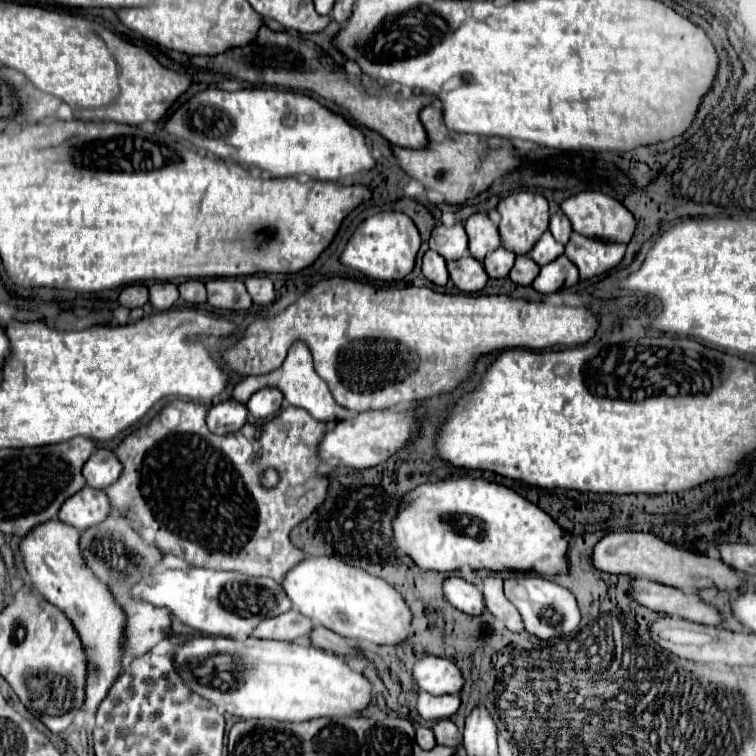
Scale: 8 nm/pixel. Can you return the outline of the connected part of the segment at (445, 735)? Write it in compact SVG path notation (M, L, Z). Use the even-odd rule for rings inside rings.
M450 719L436 721L436 725L432 727L432 731L436 735L436 743L438 745L446 745L446 747L460 747L462 745L458 727Z

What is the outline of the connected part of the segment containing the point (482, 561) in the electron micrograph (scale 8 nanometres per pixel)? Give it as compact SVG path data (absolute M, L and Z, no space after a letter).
M450 479L450 481L438 481L438 483L424 483L420 487L416 487L412 493L408 493L406 497L406 507L402 507L394 519L394 537L398 547L410 555L414 559L414 563L422 569L436 569L436 571L460 571L460 569L490 569L490 571L532 571L538 575L560 575L560 571L568 571L568 539L564 539L564 533L560 529L560 525L548 515L544 513L538 505L526 501L524 497L520 497L518 493L514 493L512 489L498 485L498 483L490 483L490 481L482 481L482 479Z

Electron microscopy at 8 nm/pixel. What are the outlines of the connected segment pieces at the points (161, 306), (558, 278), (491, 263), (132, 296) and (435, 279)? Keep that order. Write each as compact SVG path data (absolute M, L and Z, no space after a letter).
M158 281L150 287L150 301L158 311L170 309L178 301L178 287L170 281Z
M562 255L558 259L554 259L552 263L548 263L548 267L540 269L540 275L534 279L532 287L538 293L548 295L558 289L572 287L576 283L578 283L578 269L566 255Z
M498 247L496 251L486 255L484 269L486 269L490 279L502 279L502 277L508 277L508 273L510 273L510 269L514 265L514 259L516 259L514 253L506 251L504 247Z
M128 285L122 289L120 293L120 305L134 309L134 307L142 307L148 301L148 287L146 285Z
M426 251L424 259L422 259L422 273L424 277L434 283L434 285L446 285L448 281L448 269L446 269L446 261L436 255L436 251Z

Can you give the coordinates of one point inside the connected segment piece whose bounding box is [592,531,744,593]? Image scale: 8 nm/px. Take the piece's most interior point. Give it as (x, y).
(643, 554)

